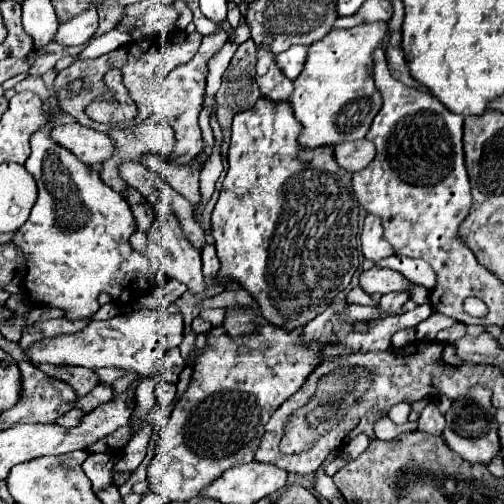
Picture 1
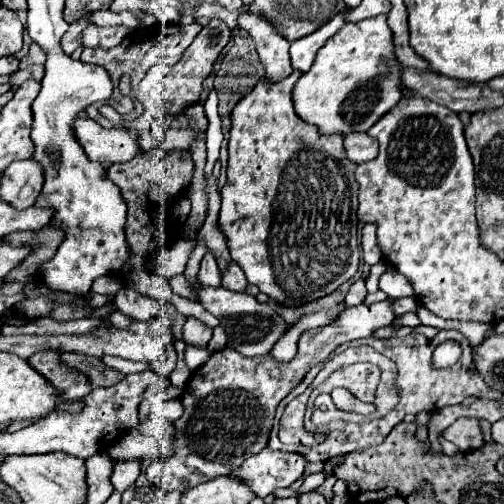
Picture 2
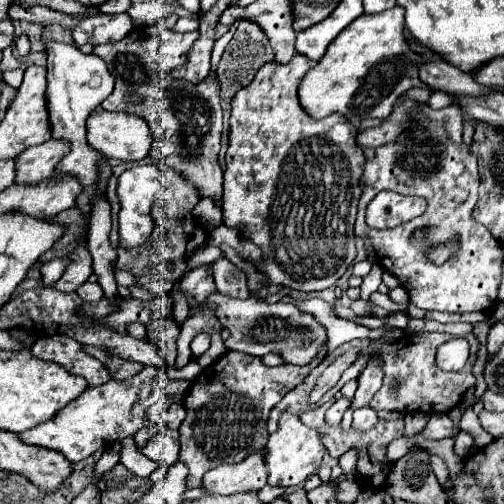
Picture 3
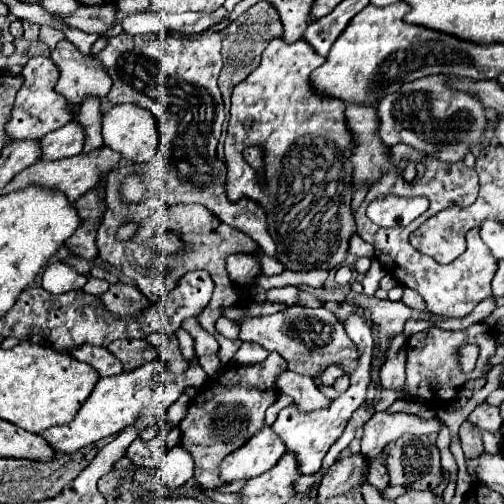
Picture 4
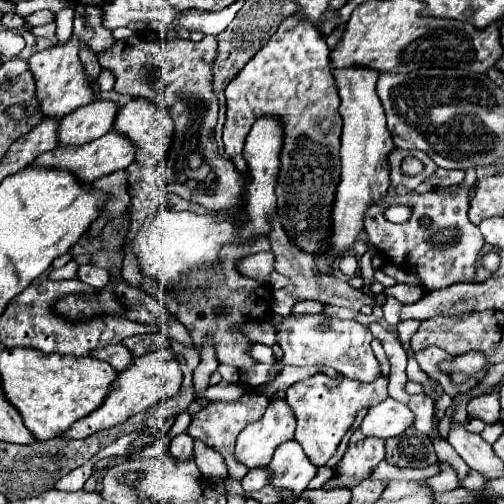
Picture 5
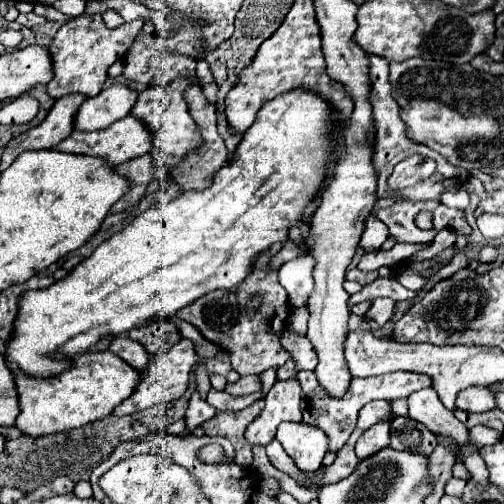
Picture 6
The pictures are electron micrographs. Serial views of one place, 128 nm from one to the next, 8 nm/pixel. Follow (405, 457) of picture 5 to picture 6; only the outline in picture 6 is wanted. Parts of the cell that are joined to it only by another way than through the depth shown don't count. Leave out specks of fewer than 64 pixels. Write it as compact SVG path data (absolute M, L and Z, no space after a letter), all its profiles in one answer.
M396 416L392 422L392 444L390 444L390 448L406 450L406 452L424 450L424 454L430 456L432 450L436 448L436 438L420 422L416 422L412 418Z

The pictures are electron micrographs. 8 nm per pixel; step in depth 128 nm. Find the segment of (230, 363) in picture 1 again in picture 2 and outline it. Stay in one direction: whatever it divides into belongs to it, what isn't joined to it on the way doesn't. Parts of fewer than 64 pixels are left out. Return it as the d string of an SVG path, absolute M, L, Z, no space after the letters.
M390 298L384 302L378 302L378 304L370 304L370 306L366 306L366 304L352 306L346 312L342 312L342 316L334 324L328 324L324 328L304 330L298 340L298 354L290 362L280 362L280 360L272 358L270 354L246 358L240 352L236 352L234 348L222 348L222 350L214 352L208 358L208 362L204 366L200 366L190 376L190 380L182 392L184 414L174 422L174 450L170 456L158 458L148 466L148 480L166 490L184 492L184 490L194 488L212 478L228 476L228 472L234 472L236 468L240 468L240 464L246 458L250 458L250 456L258 454L262 448L266 448L278 402L282 398L286 398L290 394L290 390L302 382L302 378L308 374L308 370L312 366L326 362L330 358L330 354L346 342L352 342L358 338L370 338L378 328L390 326L394 318L396 318L396 314L392 310Z

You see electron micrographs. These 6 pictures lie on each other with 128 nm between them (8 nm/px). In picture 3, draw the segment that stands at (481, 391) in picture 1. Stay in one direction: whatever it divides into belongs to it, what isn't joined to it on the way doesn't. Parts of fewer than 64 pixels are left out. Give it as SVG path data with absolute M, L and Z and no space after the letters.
M432 414L428 428L422 432L426 438L442 440L442 438L456 438L460 428L446 416L446 414Z

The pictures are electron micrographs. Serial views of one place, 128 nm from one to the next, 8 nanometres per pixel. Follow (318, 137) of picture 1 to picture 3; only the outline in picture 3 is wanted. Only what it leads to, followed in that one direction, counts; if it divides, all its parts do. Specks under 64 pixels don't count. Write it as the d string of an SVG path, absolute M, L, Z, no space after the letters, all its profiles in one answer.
M402 6L380 14L362 14L330 42L324 58L302 78L298 98L310 118L322 120L338 112L358 128L366 118L386 120L398 96L420 86L416 66L420 66L420 58L408 48L404 38Z

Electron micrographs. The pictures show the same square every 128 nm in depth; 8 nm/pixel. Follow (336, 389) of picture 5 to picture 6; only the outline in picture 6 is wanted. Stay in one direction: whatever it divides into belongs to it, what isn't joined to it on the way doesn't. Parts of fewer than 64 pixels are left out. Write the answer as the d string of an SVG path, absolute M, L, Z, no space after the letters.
M298 372L296 374L300 388L302 388L302 414L306 424L314 424L318 428L322 428L328 436L328 452L338 452L344 442L350 438L354 426L356 426L356 418L358 412L364 404L368 404L370 400L396 400L396 398L406 398L412 392L420 390L420 388L428 388L432 386L432 380L428 380L428 376L420 376L420 374L412 374L412 372L394 372L388 376L376 376L372 380L360 380L360 378L352 378L350 380L350 388L346 390L346 394L342 398L334 398L328 392L324 392L324 388L320 388L320 382L316 378L314 372Z

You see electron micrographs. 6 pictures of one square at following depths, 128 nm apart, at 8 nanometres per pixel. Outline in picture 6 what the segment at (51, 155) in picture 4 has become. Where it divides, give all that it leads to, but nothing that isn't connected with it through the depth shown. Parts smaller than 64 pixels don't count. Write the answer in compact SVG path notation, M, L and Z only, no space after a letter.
M114 84L102 90L92 100L84 100L74 116L74 130L96 132L108 128L112 122L128 116L136 102L136 92L126 84Z

